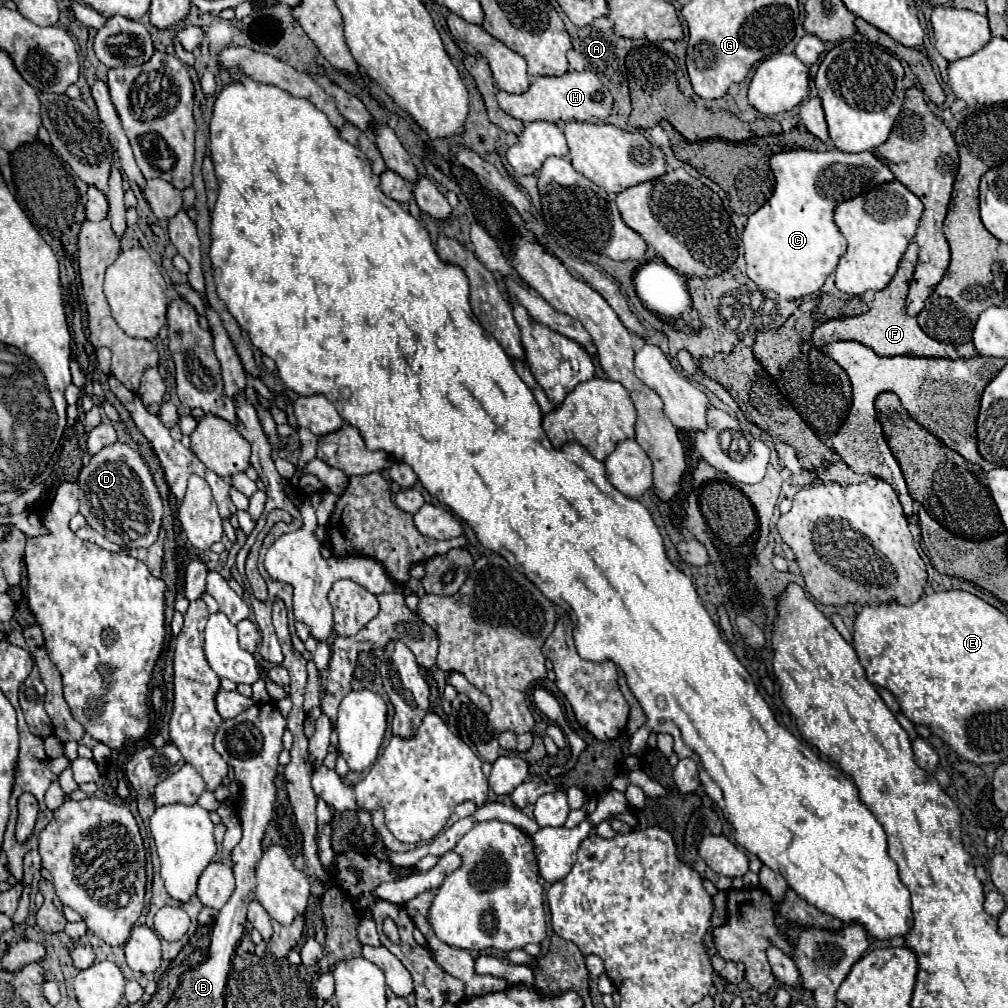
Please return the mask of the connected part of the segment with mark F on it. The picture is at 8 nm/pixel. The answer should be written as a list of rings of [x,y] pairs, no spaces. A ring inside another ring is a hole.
[[[912,241],[900,261],[900,267],[894,275],[894,279],[888,283],[888,287],[884,287],[882,291],[878,291],[874,295],[874,301],[870,305],[870,309],[858,317],[840,317],[840,319],[830,319],[826,323],[822,323],[820,327],[814,329],[812,339],[816,347],[822,347],[826,343],[834,343],[834,341],[858,341],[866,347],[870,347],[876,355],[880,357],[894,357],[894,355],[916,355],[916,357],[948,357],[948,359],[966,359],[966,357],[974,357],[976,349],[974,343],[966,343],[966,345],[950,345],[950,343],[940,343],[930,339],[918,325],[916,317],[910,317],[906,313],[906,293],[908,293],[908,283],[912,281],[912,273],[918,261],[918,245]]]

